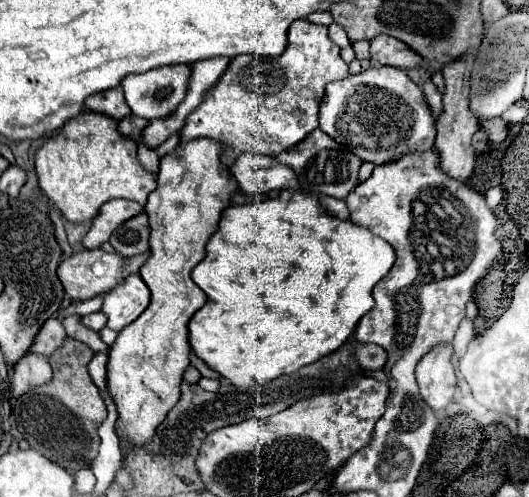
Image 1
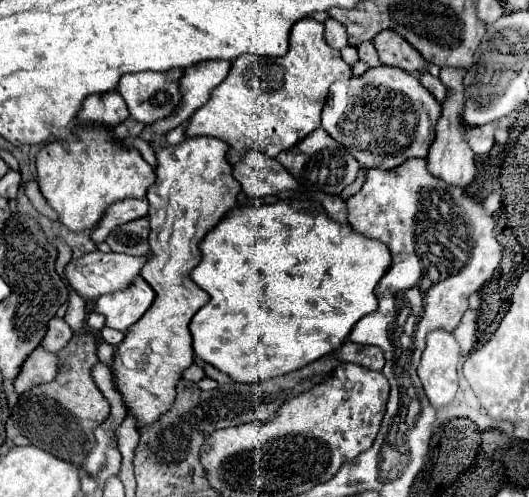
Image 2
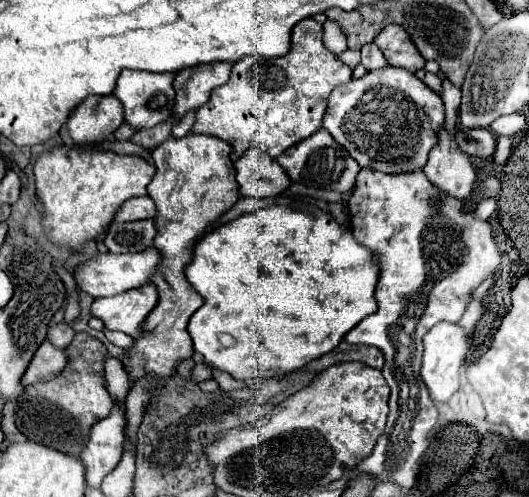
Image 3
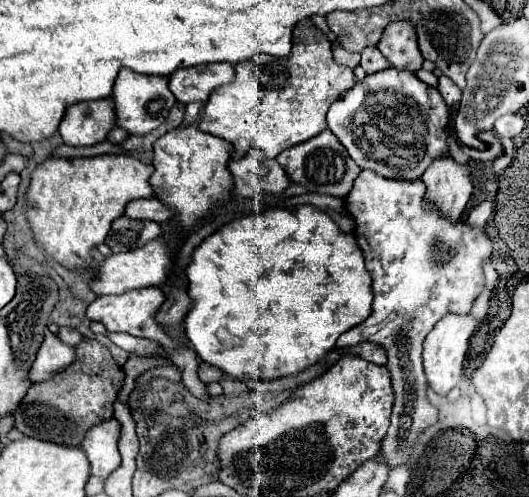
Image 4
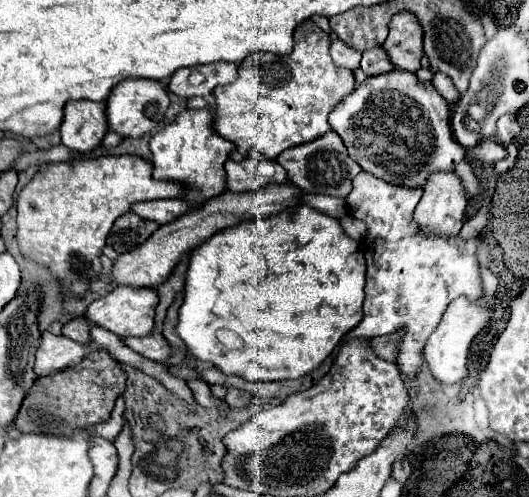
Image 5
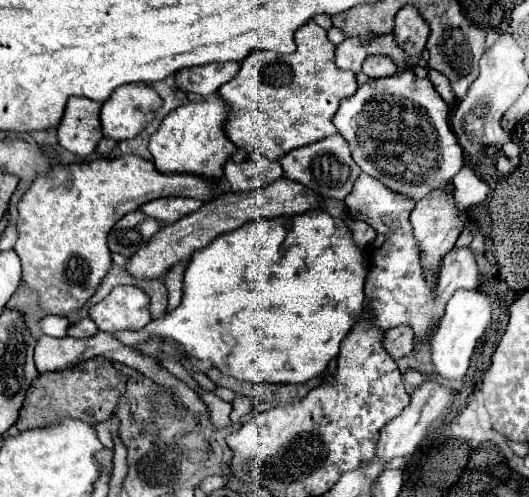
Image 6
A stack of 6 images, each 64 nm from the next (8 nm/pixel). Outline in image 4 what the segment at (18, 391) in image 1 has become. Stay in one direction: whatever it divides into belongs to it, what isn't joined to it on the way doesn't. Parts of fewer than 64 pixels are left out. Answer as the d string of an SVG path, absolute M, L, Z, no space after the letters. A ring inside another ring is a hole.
M46 332L44 342L30 368L30 380L32 382L48 380L50 376L62 372L62 368L70 366L70 362L74 362L74 348L60 342L52 332Z

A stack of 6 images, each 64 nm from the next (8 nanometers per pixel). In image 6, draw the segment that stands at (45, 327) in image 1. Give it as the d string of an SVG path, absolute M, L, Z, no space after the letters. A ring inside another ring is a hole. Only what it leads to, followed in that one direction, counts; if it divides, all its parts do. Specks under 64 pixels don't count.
M82 318L76 324L68 326L68 336L74 336L74 338L86 338L86 336L92 336L96 332L98 332L98 328L90 318Z

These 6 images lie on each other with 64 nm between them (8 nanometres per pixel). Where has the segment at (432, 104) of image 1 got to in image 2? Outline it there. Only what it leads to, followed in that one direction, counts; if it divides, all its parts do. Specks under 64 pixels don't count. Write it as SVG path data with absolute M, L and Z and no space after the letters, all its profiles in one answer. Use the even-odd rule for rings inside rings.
M420 74L420 84L438 100L438 104L442 104L444 102L444 98L446 98L446 88L444 88L444 84L438 80L438 78L434 78L432 74Z

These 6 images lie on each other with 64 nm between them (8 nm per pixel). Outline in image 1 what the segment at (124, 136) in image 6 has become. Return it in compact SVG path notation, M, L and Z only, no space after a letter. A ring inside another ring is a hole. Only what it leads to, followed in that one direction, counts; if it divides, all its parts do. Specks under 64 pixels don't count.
M162 66L162 70L148 70L146 74L126 76L122 80L122 88L126 102L132 108L132 114L146 120L154 120L172 114L174 108L184 100L188 90L188 78L190 78L190 66Z

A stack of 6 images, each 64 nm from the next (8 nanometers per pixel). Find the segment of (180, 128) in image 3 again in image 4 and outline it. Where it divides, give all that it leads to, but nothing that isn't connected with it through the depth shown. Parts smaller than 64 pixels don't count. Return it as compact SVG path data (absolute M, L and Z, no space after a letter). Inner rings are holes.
M193 102L193 103L186 105L184 119L183 119L181 126L185 127L199 120L200 111L202 107L203 107L203 104L199 102Z

